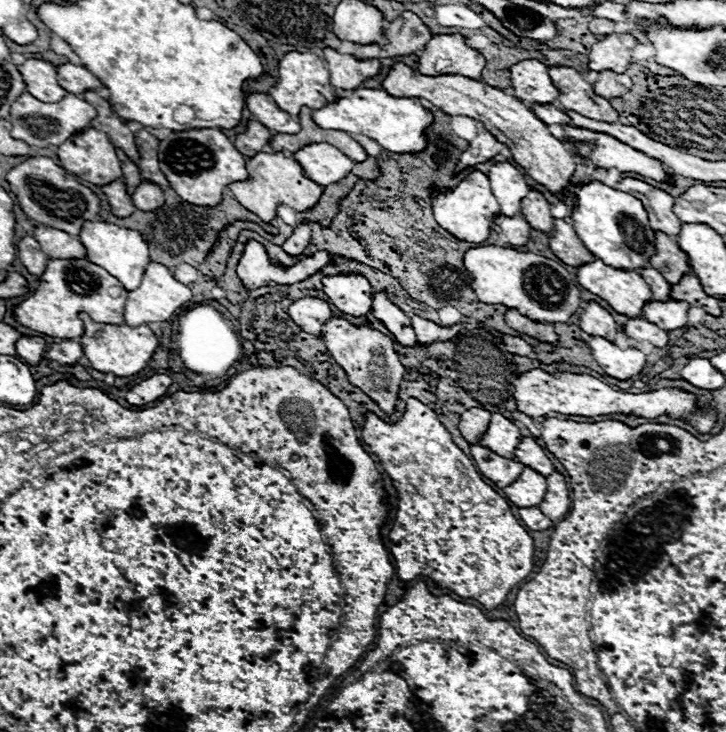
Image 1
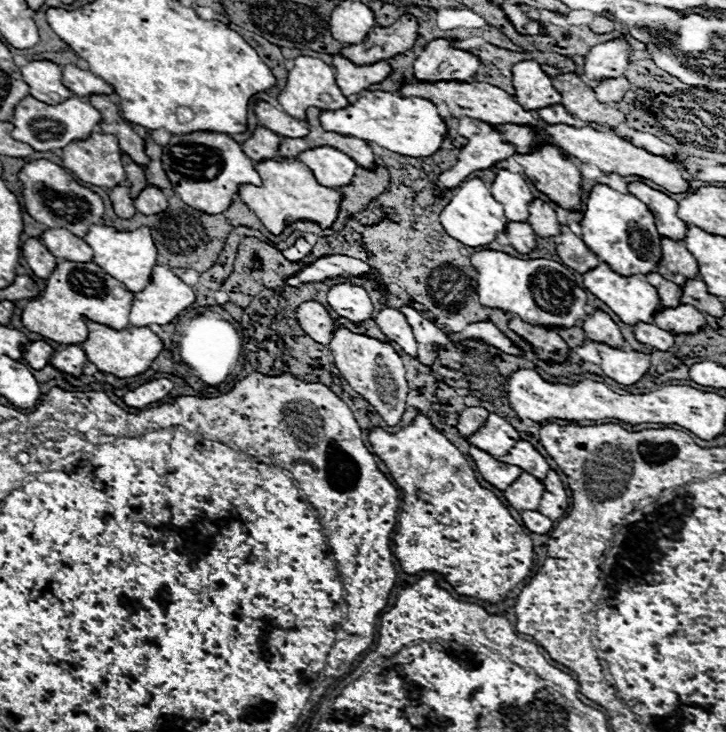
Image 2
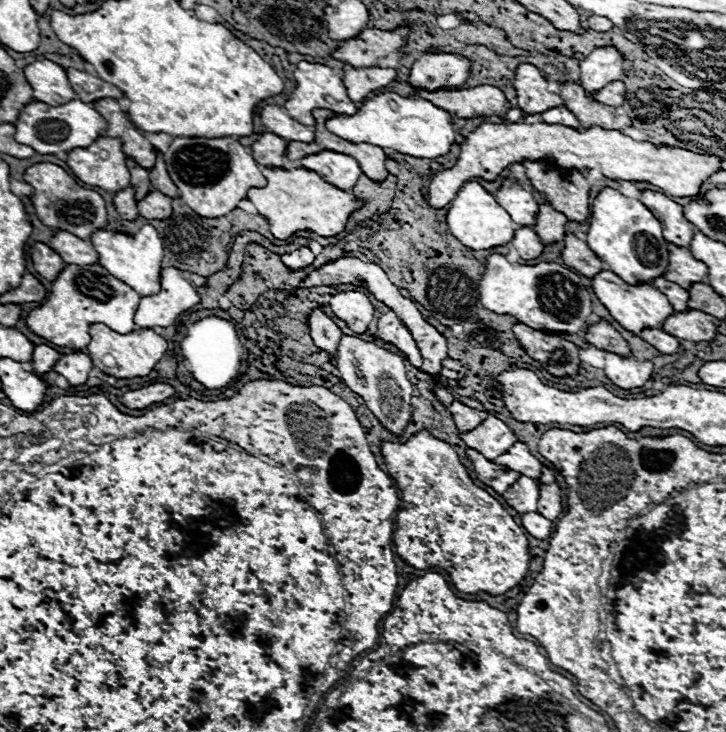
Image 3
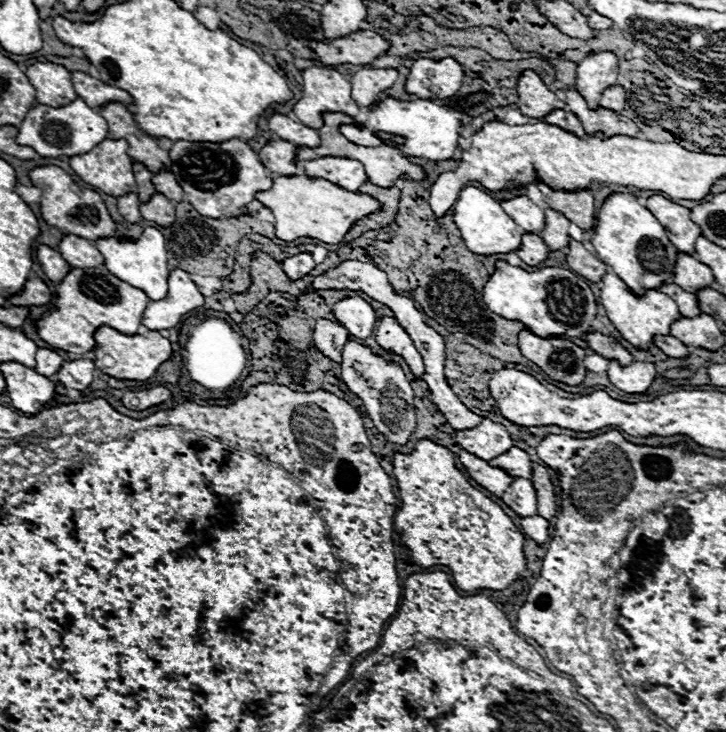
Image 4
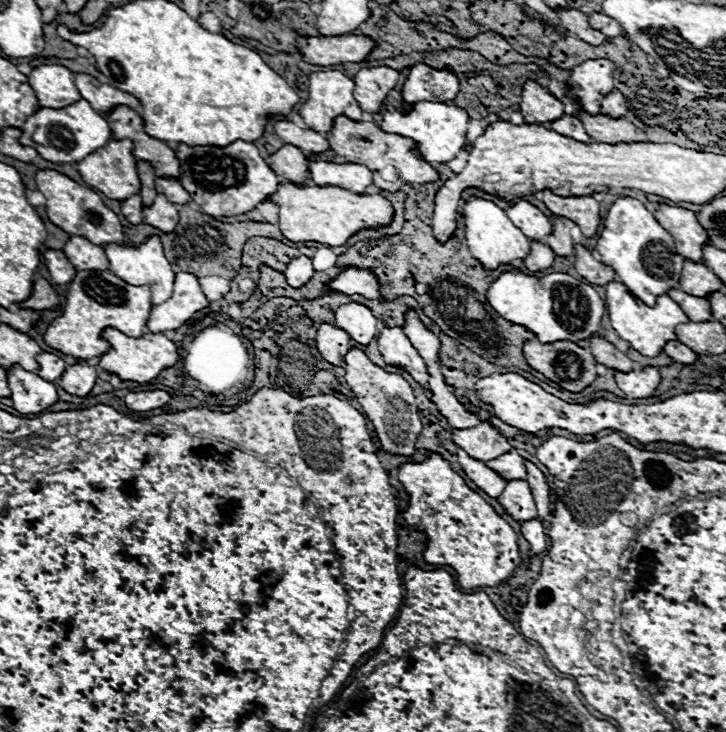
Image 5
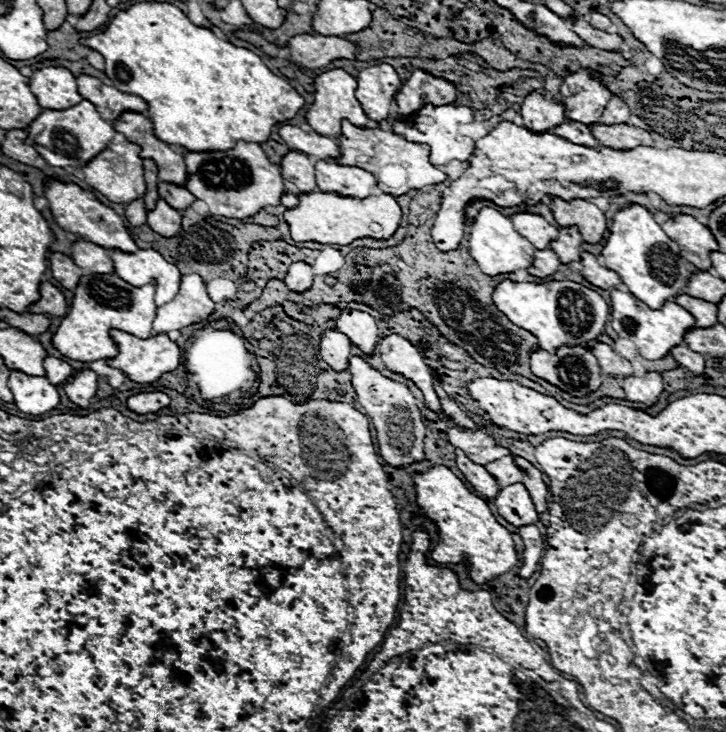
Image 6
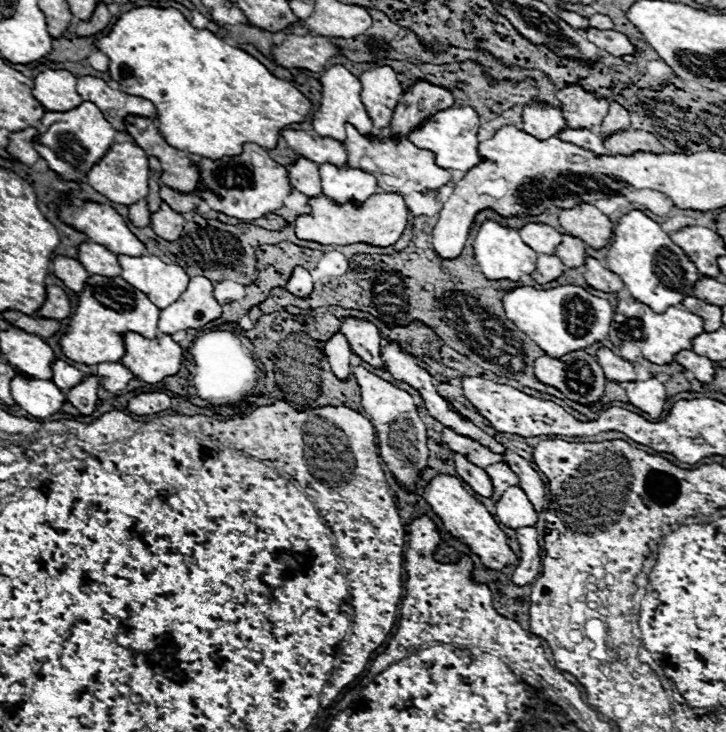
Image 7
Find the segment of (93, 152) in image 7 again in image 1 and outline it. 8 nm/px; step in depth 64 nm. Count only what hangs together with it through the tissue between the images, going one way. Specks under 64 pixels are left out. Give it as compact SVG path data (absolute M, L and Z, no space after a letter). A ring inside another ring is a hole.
M22 92L22 96L18 96L18 100L10 106L10 122L12 122L12 130L10 134L18 140L24 140L26 144L30 144L32 148L46 148L46 146L58 146L64 140L68 140L70 136L82 132L84 128L90 126L90 120L96 116L96 110L92 108L92 104L88 104L86 100L82 100L76 94L66 94L60 102L54 104L46 104L40 102L38 98L34 98L28 92Z

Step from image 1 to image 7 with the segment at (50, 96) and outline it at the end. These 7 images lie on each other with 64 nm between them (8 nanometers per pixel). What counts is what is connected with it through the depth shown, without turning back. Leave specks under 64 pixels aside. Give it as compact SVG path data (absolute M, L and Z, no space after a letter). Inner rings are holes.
M44 70L34 78L32 94L46 110L66 112L82 104L76 92L76 76L68 70Z

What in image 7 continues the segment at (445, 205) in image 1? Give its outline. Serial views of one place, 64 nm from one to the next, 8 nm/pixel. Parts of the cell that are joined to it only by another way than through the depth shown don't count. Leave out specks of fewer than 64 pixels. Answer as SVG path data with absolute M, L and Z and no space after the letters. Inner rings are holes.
M482 220L478 234L474 238L472 250L474 250L476 262L480 264L482 274L490 280L500 280L500 278L518 280L520 274L532 274L536 266L536 256L538 256L534 250L530 250L530 246L524 244L524 240L518 236L514 228L496 220Z

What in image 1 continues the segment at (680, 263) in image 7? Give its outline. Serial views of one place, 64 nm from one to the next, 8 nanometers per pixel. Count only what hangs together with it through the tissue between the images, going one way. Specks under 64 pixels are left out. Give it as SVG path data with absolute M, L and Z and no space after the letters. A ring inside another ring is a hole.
M592 180L588 184L574 186L572 222L586 248L612 268L638 270L644 268L648 258L654 254L654 230L650 228L642 202L602 182Z

